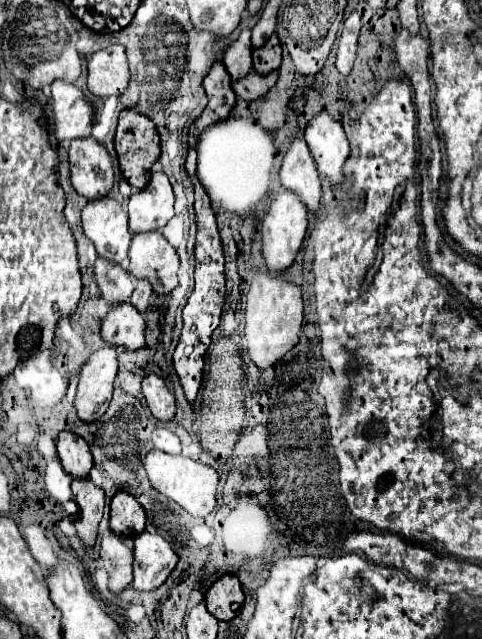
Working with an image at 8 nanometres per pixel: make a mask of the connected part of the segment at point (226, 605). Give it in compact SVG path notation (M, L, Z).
M236 576L218 578L206 594L206 608L218 620L232 620L236 616L236 606L244 604L242 584Z

